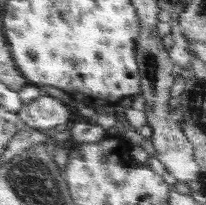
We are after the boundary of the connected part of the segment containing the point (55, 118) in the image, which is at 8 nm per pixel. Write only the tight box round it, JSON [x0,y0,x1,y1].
[19,95,72,129]

